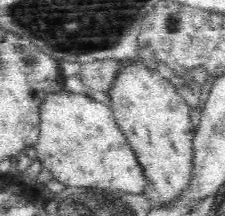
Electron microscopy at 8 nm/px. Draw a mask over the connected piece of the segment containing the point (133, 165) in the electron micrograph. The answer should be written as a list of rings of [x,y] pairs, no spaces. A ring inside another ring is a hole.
[[[67,91],[51,95],[41,107],[41,131],[34,145],[37,161],[49,170],[55,181],[66,187],[100,189],[149,198],[155,190],[143,164],[114,120],[106,103],[93,101],[85,93]]]

